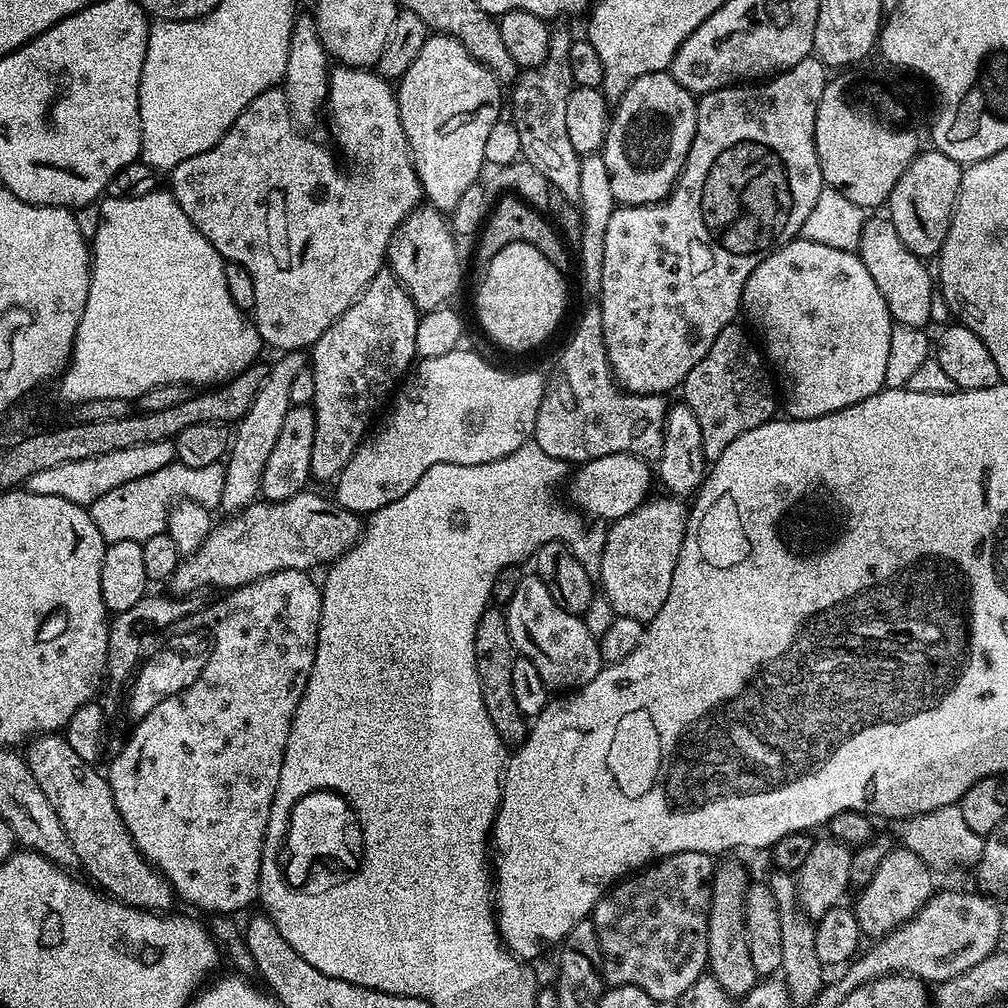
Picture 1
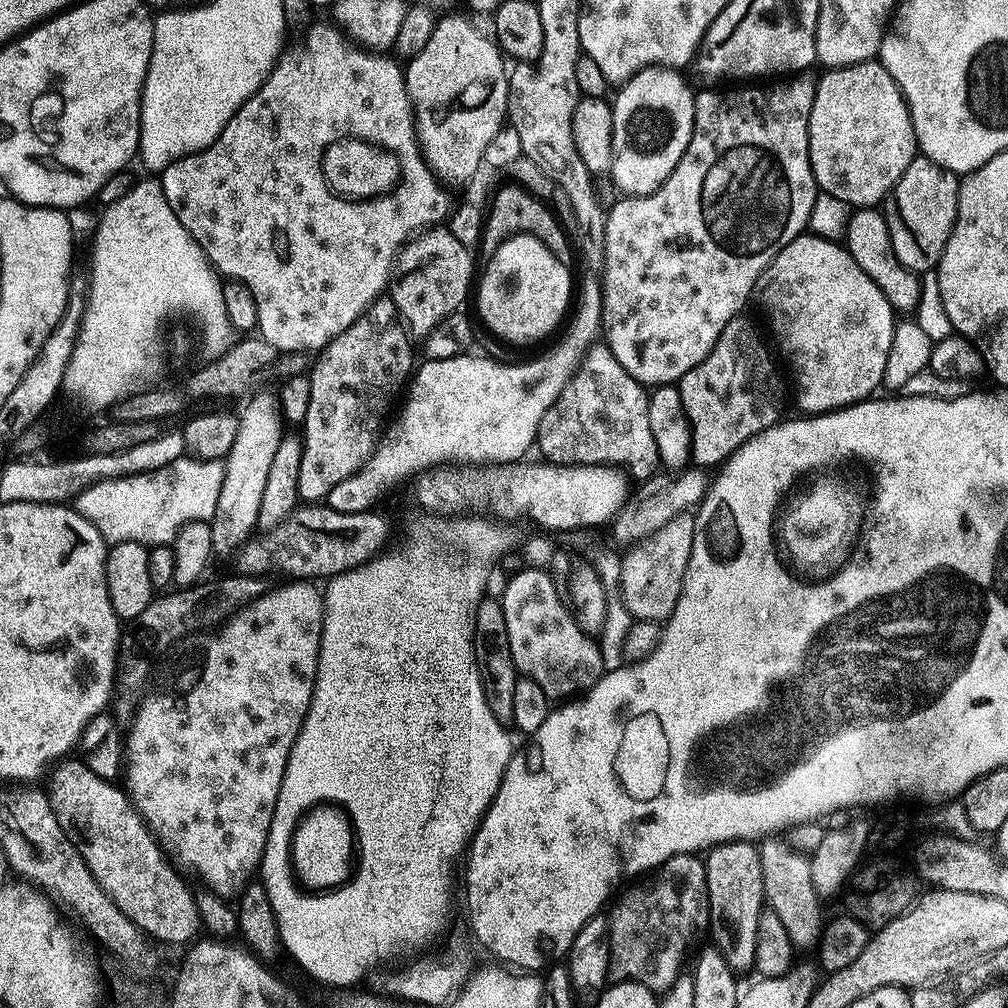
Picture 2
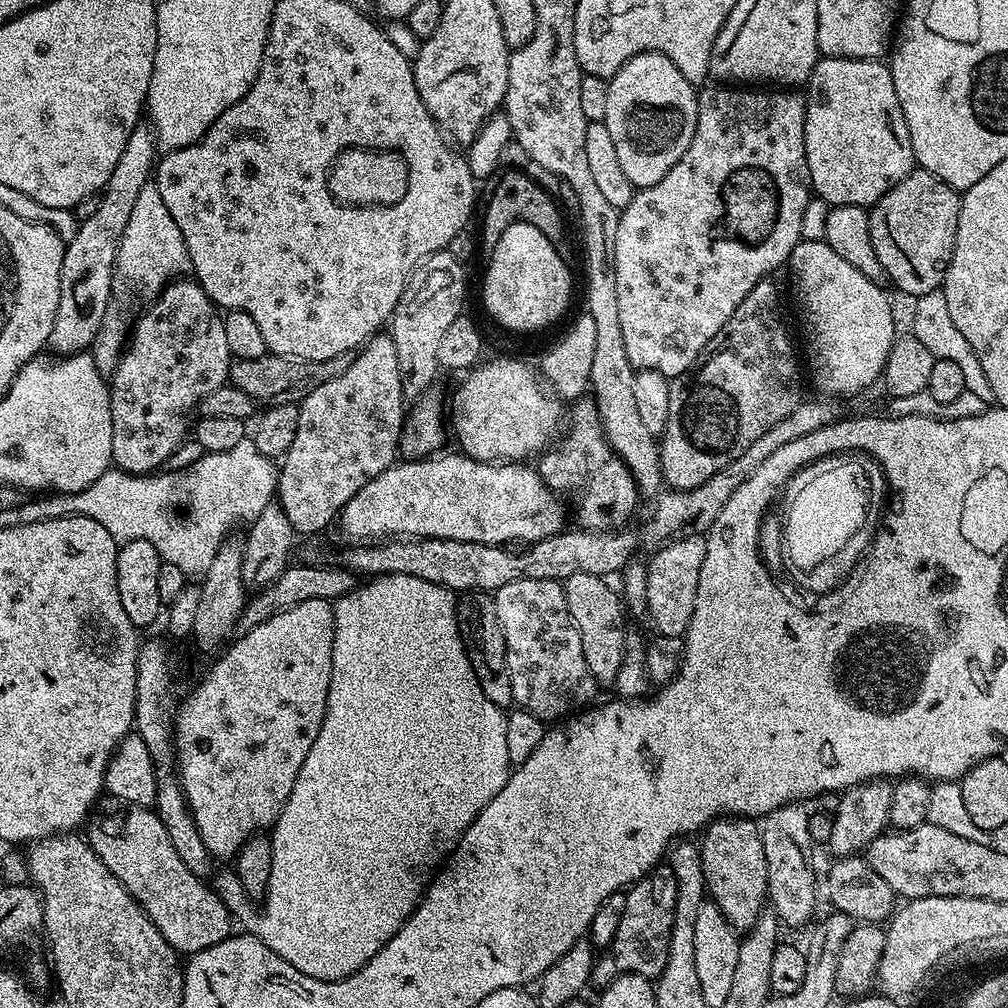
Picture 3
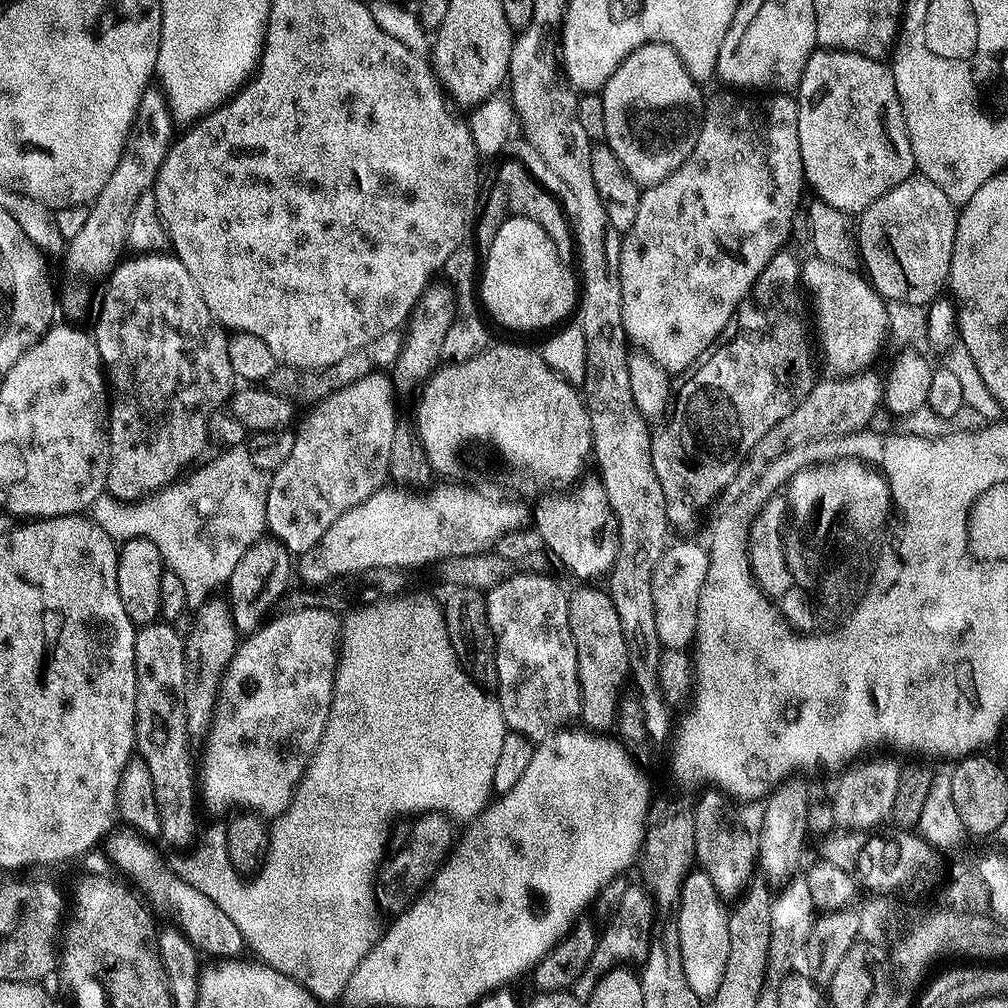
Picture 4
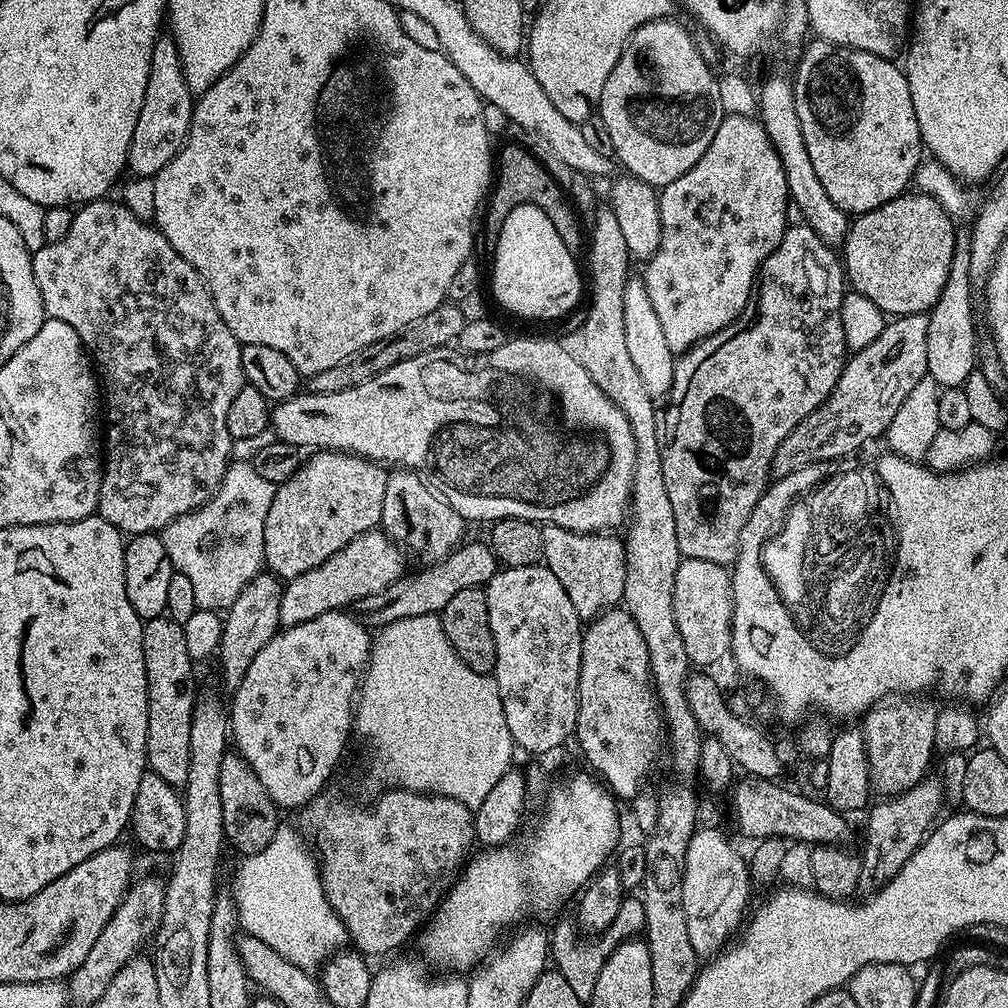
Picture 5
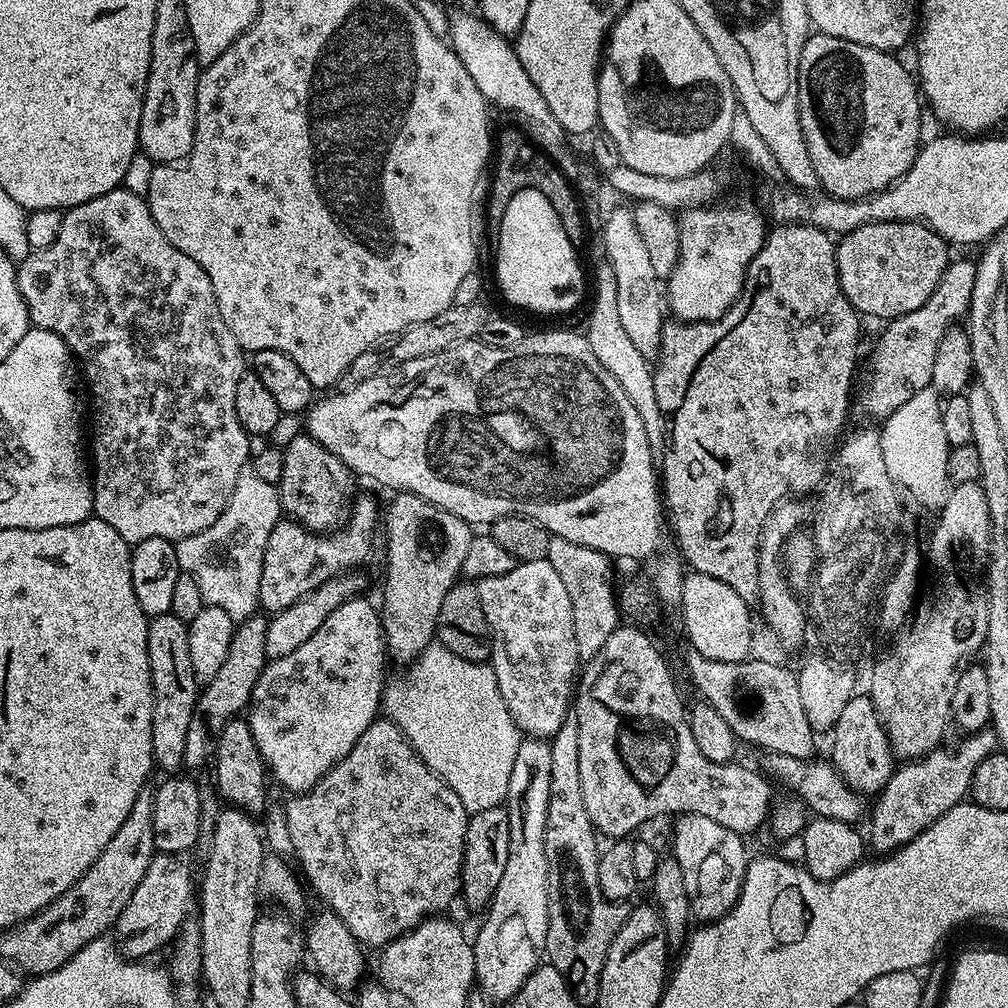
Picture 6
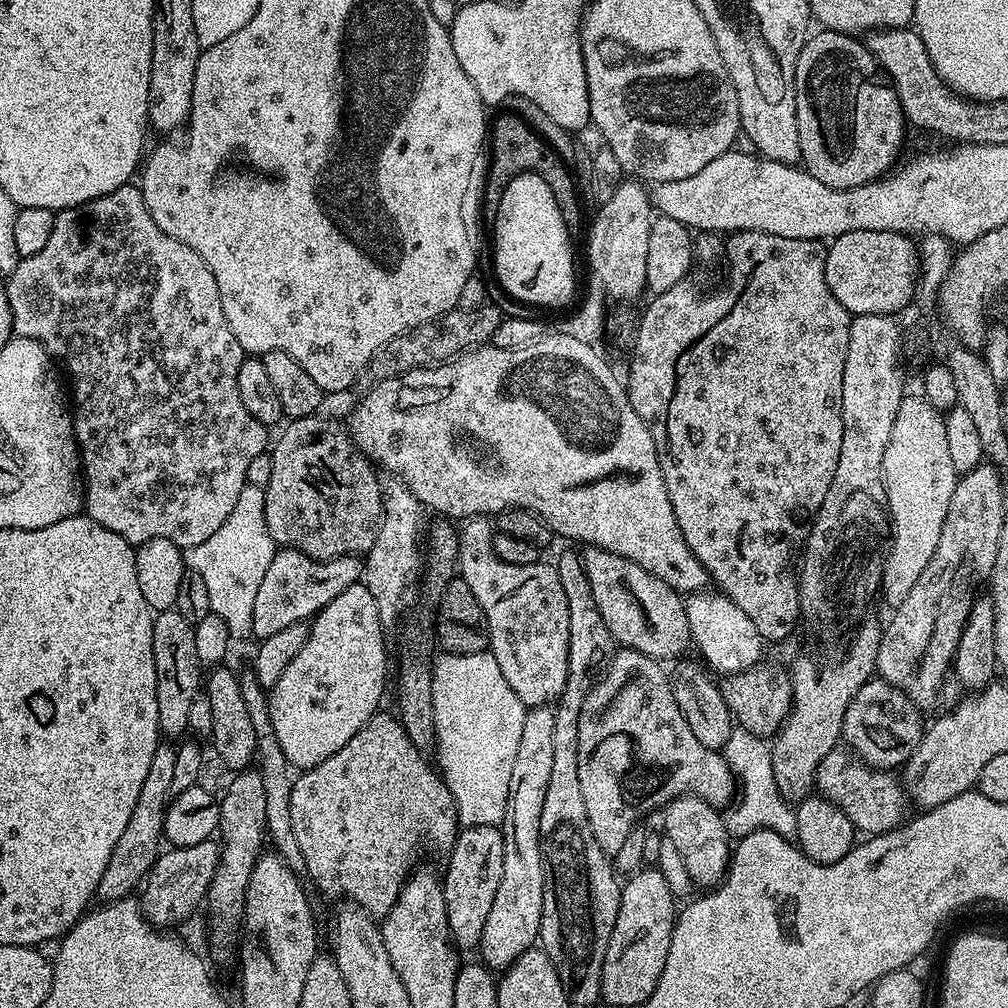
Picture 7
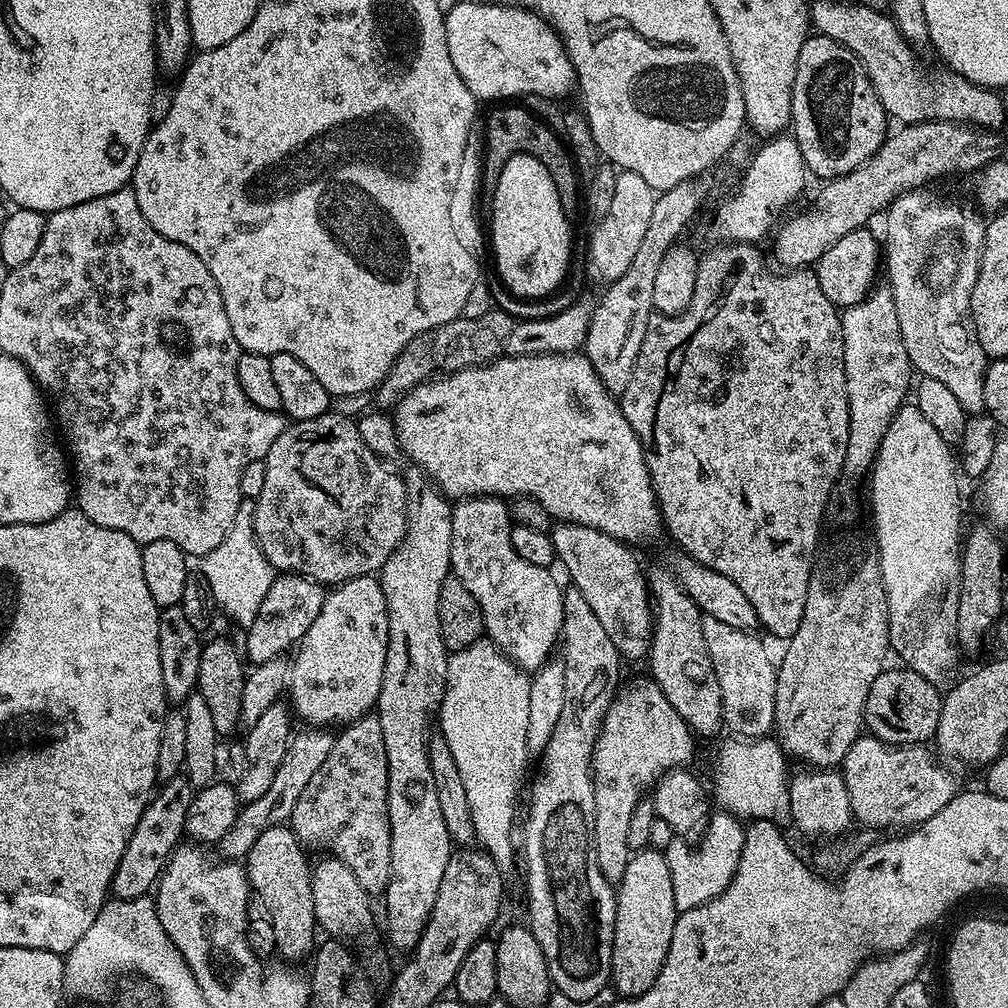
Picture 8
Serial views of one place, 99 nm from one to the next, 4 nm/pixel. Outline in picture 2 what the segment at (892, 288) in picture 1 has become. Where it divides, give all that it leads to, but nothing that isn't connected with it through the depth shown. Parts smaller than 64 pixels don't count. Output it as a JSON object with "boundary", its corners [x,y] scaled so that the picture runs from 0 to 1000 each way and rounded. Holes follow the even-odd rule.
{"boundary":[[[868,205],[854,206],[846,209],[841,215],[841,229],[839,231],[839,245],[847,260],[863,272],[863,276],[873,285],[875,292],[884,300],[886,307],[893,312],[905,312],[905,309],[913,302],[913,278],[914,275],[904,270],[887,252],[885,243],[885,230],[877,219],[877,214]]]}

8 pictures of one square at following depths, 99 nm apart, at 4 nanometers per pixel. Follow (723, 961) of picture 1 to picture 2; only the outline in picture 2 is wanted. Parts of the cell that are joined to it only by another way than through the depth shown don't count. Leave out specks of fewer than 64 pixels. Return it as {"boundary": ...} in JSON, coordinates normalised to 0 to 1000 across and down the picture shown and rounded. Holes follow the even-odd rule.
{"boundary":[[[726,833],[701,842],[700,879],[702,880],[702,911],[709,939],[720,950],[727,964],[737,966],[750,954],[752,911],[759,904],[758,876],[754,842],[740,833]]]}

